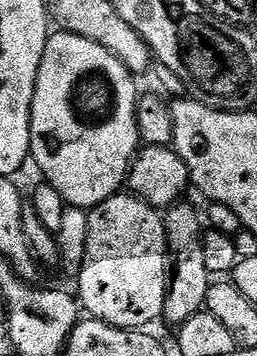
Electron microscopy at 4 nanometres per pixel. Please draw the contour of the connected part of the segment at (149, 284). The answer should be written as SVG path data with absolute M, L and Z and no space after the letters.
M117 193L88 211L88 236L84 260L78 268L80 291L78 302L91 318L101 319L115 327L144 329L164 313L164 302L170 278L168 242L164 216L157 208L131 193Z

